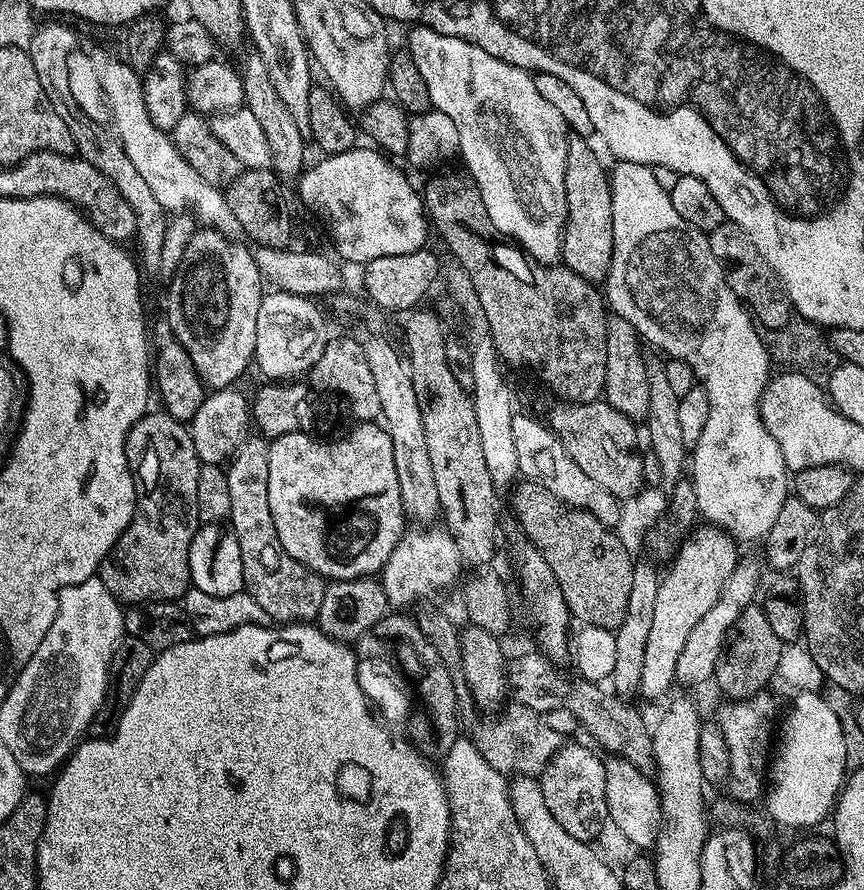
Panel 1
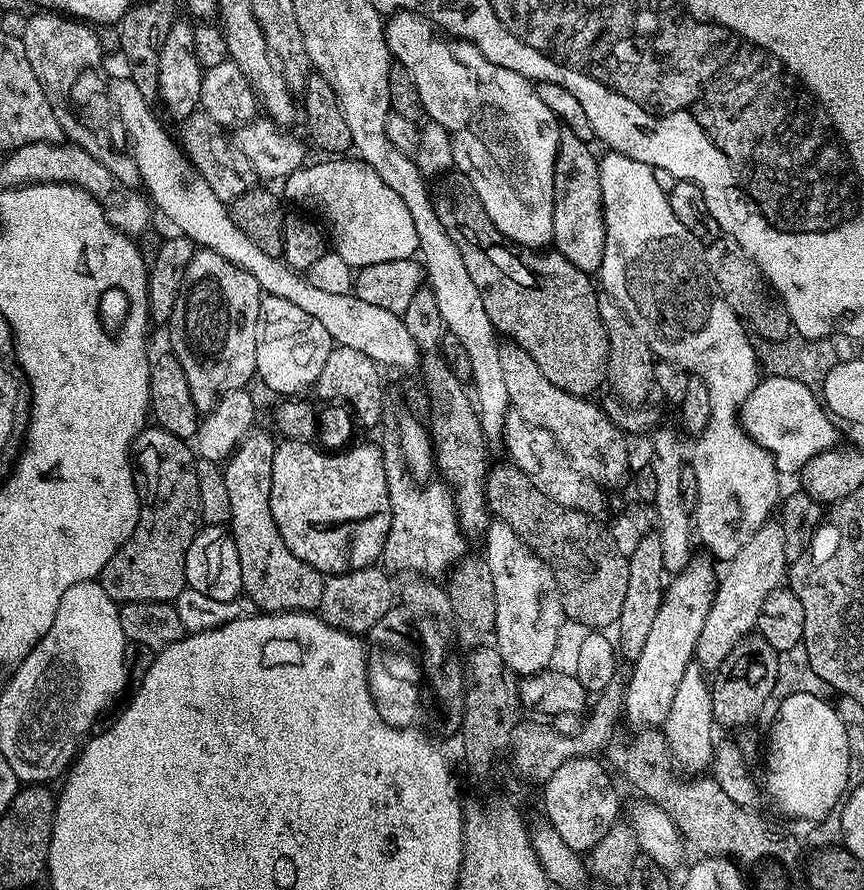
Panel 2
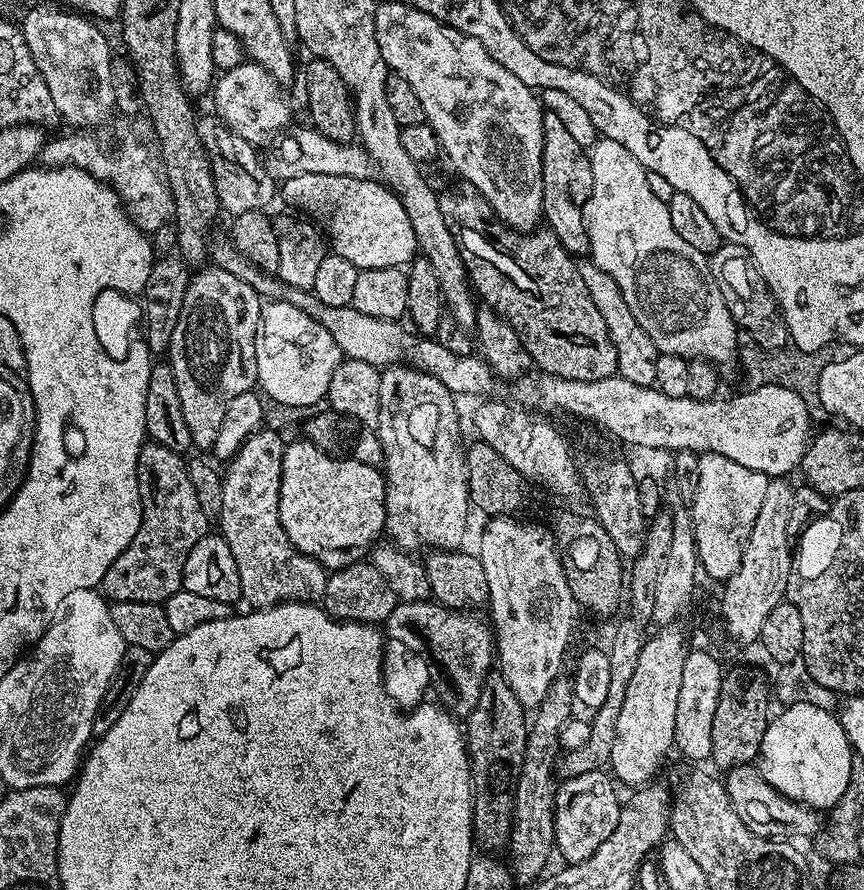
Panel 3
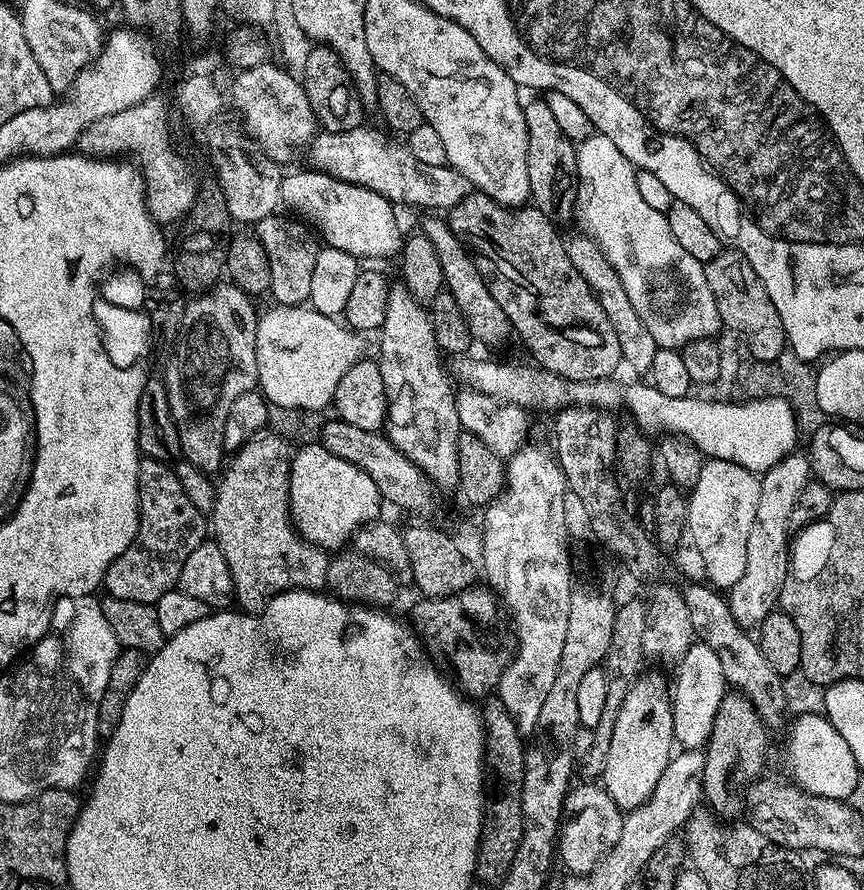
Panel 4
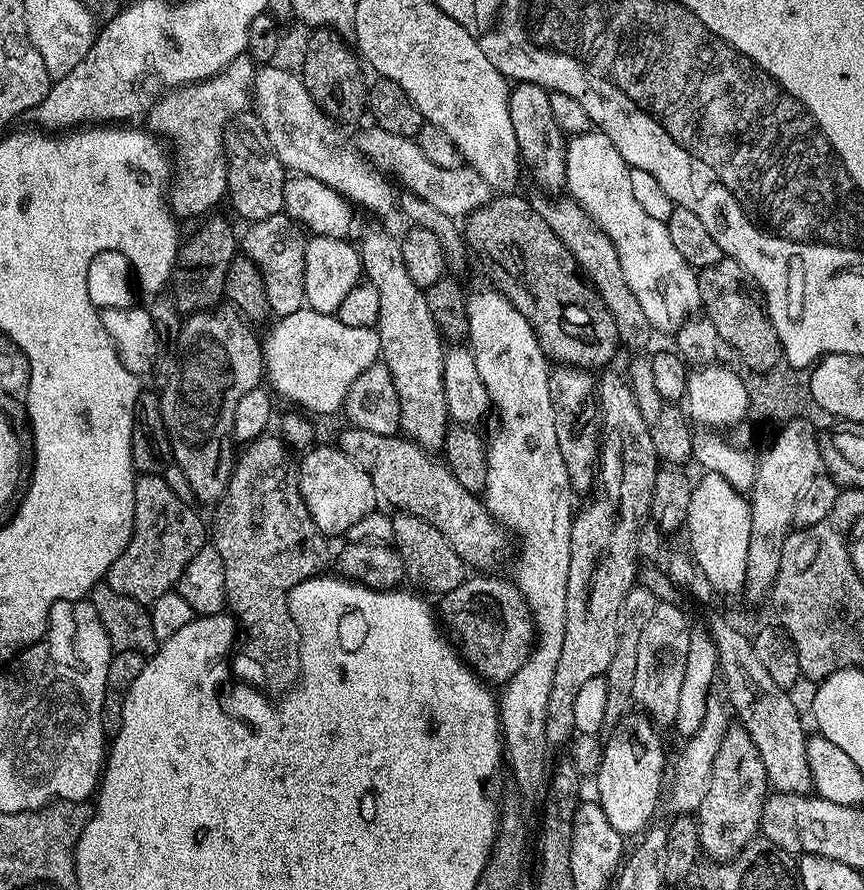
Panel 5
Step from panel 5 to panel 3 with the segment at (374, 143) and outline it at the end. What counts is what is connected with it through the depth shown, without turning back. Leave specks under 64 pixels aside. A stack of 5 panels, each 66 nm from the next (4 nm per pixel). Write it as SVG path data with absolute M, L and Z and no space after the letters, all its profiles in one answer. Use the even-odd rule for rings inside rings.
M311 126L295 128L293 127L287 134L281 135L275 141L276 149L266 156L266 167L273 180L283 182L290 178L298 178L298 174L334 174L359 180L367 180L373 175L372 160L366 149L359 143L334 142Z

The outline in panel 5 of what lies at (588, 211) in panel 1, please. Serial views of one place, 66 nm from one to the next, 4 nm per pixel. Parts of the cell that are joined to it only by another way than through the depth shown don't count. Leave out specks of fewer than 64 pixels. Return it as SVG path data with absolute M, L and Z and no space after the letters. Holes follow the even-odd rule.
M517 83L508 94L508 109L514 132L518 138L520 158L525 169L532 168L532 176L548 194L560 194L566 188L566 133L558 126L550 107L549 91L537 84Z

